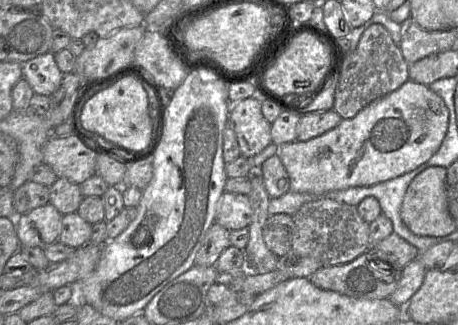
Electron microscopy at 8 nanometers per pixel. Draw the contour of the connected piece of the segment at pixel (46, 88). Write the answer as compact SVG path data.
M49 51L22 63L22 77L34 93L51 96L60 86L63 73L56 64L54 53Z

